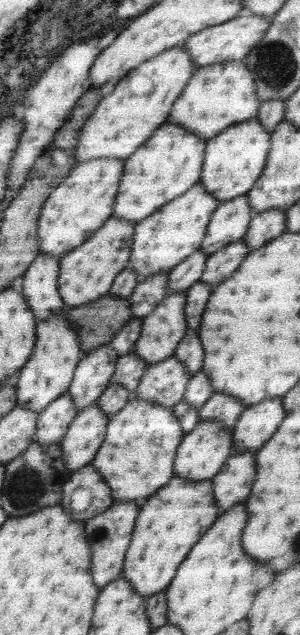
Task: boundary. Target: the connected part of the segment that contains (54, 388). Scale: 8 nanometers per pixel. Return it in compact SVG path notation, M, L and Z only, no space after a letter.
M68 308L60 315L52 315L46 321L36 321L36 347L32 351L30 359L20 369L16 376L17 405L22 409L30 409L34 413L40 413L62 393L69 390L74 371L82 358L80 352L80 339L76 331L66 321Z

